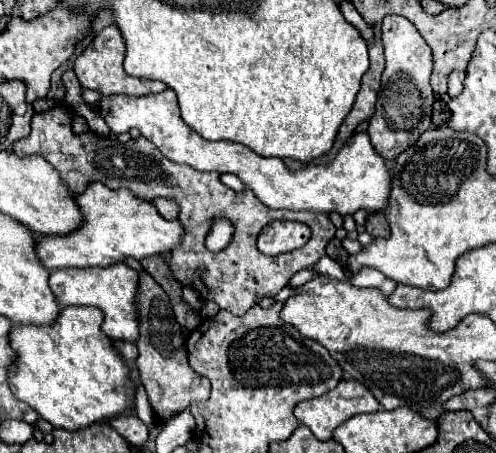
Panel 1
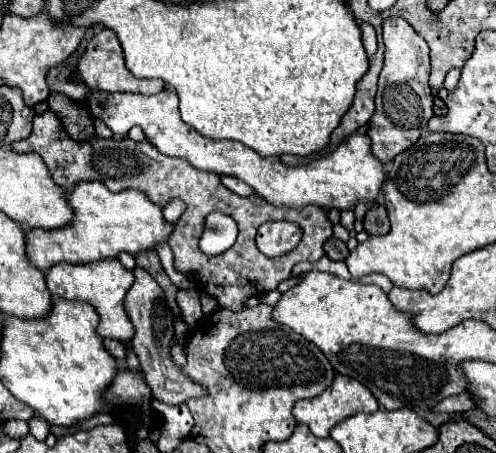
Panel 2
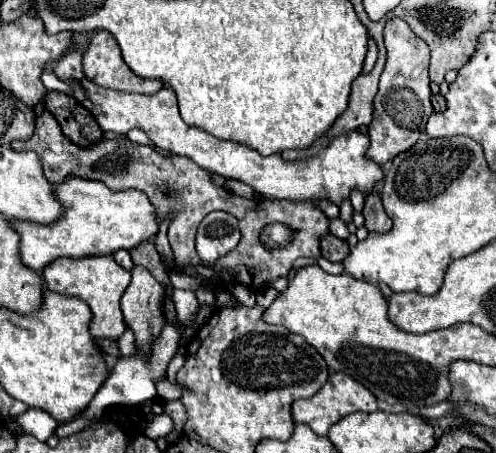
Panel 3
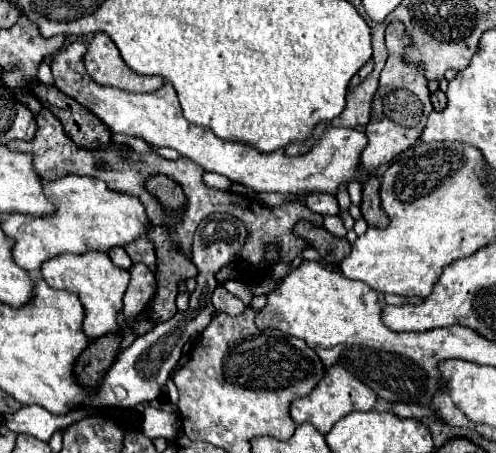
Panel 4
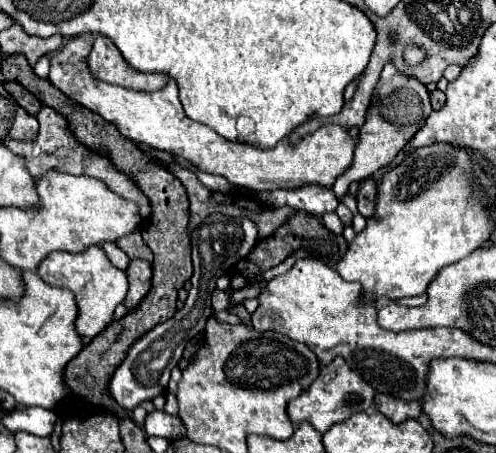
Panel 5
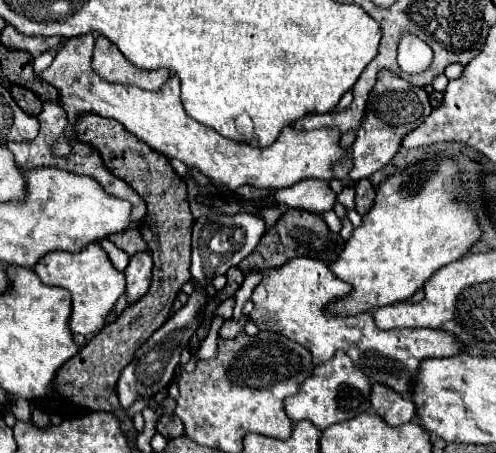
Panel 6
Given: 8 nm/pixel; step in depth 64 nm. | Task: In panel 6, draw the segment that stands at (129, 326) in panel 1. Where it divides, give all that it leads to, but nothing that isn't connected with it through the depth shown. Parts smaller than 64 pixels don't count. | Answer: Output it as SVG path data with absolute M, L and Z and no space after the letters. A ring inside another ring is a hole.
M98 242L88 244L76 254L52 252L48 256L42 256L34 266L34 272L44 284L66 288L72 294L72 314L68 326L72 334L82 336L94 336L104 328L104 316L114 308L116 300L126 288L124 274L112 266L106 250Z

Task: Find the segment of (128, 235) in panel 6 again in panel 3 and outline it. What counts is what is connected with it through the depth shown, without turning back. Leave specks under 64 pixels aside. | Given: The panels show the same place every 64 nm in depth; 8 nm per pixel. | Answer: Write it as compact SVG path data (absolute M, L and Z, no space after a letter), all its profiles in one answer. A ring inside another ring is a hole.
M146 240L144 244L138 244L136 248L132 248L130 256L132 256L132 262L134 262L134 264L140 264L140 266L148 268L150 274L152 274L162 286L164 286L164 284L166 284L166 286L170 284L168 274L166 274L164 266L162 266L160 254L158 254L158 250L156 250L156 246L154 246L152 240Z

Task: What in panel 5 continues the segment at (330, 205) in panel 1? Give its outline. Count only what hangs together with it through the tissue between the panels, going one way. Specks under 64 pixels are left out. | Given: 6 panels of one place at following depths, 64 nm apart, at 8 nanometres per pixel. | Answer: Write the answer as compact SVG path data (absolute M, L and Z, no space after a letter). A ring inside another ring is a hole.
M92 34L76 36L58 52L54 52L50 60L48 80L70 100L76 100L76 104L100 114L108 122L114 122L118 130L134 142L148 144L156 150L170 152L174 156L182 156L202 172L224 176L230 184L252 188L256 192L276 188L298 188L304 184L320 184L330 188L334 180L352 164L356 140L348 136L346 128L340 128L336 124L326 124L314 134L300 138L296 144L292 144L286 136L274 148L262 150L248 144L230 142L220 134L212 132L212 128L186 118L174 80L168 80L164 88L150 94L142 90L126 90L120 86L106 84L94 78L88 70L88 54L92 50L92 40Z

